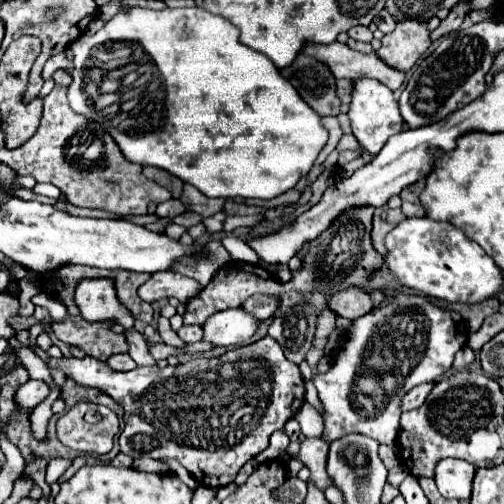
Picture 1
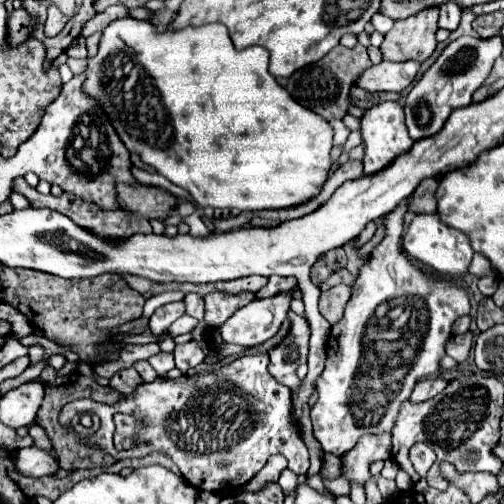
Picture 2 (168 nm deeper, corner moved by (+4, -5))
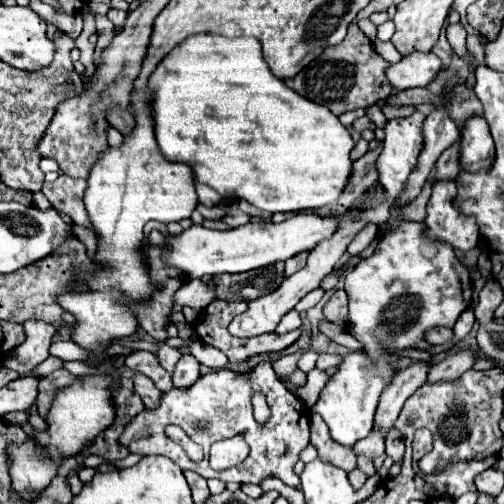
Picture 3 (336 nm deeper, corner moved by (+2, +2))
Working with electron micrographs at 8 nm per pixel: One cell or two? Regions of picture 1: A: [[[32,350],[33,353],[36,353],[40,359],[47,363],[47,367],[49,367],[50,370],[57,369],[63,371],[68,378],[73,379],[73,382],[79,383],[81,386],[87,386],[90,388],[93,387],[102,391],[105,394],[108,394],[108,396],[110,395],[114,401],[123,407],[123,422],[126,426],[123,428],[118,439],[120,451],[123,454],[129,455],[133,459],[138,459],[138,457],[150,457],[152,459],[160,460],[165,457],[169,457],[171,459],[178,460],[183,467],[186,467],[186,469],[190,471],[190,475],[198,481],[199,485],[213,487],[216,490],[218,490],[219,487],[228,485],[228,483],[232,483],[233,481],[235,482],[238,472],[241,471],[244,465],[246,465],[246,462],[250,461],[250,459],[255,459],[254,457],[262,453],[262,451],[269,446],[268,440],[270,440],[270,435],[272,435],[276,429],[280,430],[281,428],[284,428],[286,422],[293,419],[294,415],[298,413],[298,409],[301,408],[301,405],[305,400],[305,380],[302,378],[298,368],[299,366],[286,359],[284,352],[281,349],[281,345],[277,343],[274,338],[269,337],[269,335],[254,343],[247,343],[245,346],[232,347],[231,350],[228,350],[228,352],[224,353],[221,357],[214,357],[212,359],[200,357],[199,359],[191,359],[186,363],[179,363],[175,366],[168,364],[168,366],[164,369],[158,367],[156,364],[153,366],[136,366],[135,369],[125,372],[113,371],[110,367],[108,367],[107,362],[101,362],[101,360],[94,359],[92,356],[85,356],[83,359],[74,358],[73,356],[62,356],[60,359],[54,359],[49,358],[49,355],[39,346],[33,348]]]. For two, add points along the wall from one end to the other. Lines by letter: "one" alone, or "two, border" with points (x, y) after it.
A: one

